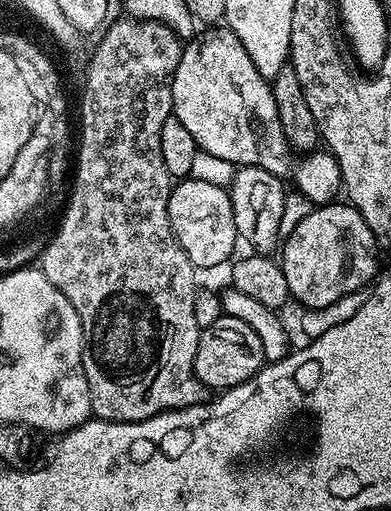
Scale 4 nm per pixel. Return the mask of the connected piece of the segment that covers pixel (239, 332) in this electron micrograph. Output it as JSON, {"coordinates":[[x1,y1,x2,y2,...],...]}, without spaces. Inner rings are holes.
{"coordinates":[[222,315,214,319,210,327,200,330,198,351,194,355,194,371,197,381,204,384,205,390,232,389,250,379,265,364,262,339,258,339,250,323,246,323,239,315]]}

